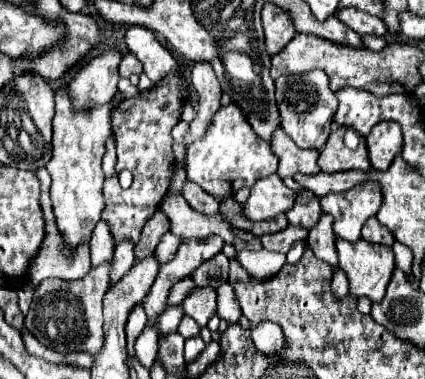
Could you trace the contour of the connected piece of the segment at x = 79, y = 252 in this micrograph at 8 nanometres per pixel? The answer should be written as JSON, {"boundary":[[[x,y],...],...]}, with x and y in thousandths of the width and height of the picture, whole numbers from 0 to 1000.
{"boundary":[[[108,443],[89,449],[89,475],[99,485],[99,512],[94,512],[94,538],[99,538],[99,565],[104,565],[104,586],[108,586],[108,628],[99,639],[99,654],[89,665],[89,675],[75,686],[71,718],[66,718],[66,739],[75,755],[89,755],[104,734],[146,734],[146,739],[184,739],[193,728],[202,728],[212,718],[212,644],[193,639],[179,654],[160,654],[155,633],[146,623],[146,612],[132,596],[127,580],[127,559],[122,559],[122,533],[118,533],[118,459],[108,454]]]}

